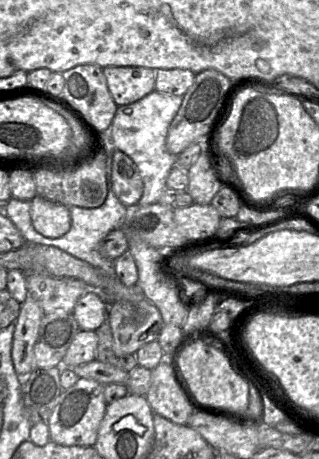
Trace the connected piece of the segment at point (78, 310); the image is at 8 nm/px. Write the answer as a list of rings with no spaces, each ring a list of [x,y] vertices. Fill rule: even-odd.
[[[89,289],[76,303],[73,315],[81,330],[96,331],[108,320],[108,304],[99,291]]]

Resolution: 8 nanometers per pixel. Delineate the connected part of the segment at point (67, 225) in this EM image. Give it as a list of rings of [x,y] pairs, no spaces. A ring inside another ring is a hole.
[[[39,195],[31,200],[30,215],[35,230],[48,238],[62,237],[71,228],[69,207]]]

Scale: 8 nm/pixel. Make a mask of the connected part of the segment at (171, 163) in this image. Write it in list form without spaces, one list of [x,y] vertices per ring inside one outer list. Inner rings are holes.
[[[154,90],[140,100],[118,106],[110,126],[111,142],[125,152],[136,163],[144,184],[138,206],[147,206],[159,202],[159,197],[166,189],[166,181],[177,164],[177,156],[166,148],[169,126],[179,110],[183,96],[162,93]]]

